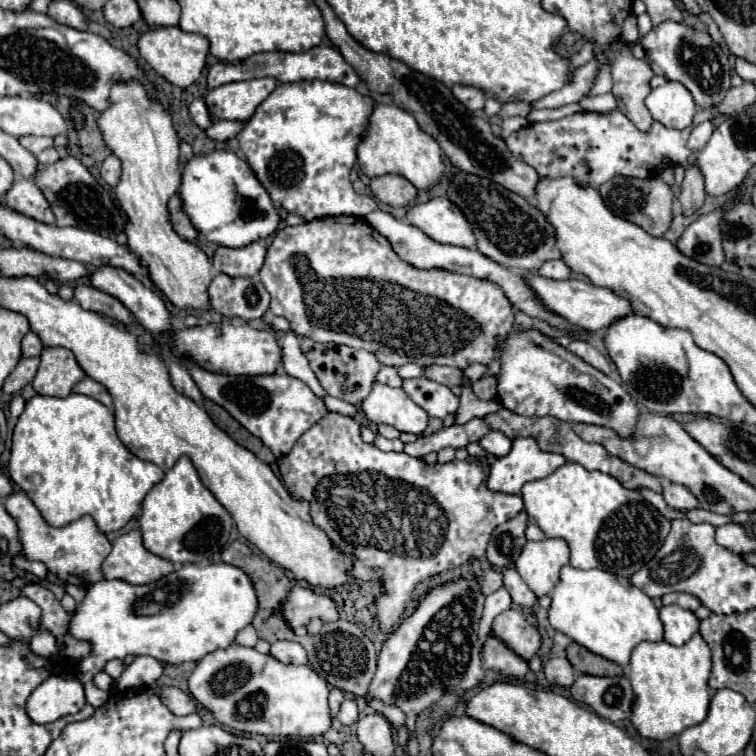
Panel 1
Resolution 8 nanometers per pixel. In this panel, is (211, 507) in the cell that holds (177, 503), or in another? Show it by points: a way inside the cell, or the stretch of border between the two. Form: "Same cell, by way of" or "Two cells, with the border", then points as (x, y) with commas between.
Same cell, by way of (200, 502)

